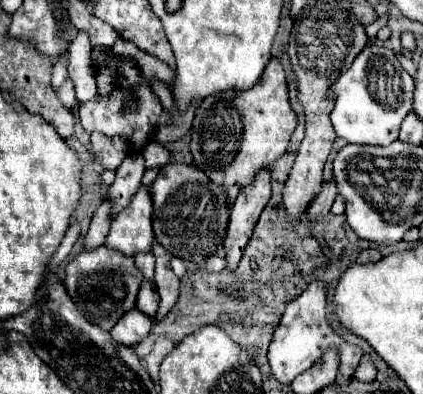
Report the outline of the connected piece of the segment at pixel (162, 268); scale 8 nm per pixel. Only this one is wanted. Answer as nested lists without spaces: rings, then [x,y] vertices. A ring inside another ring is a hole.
[[[153,241],[153,255],[157,259],[155,263],[155,279],[153,283],[157,285],[159,289],[159,295],[161,295],[161,303],[159,303],[159,311],[157,311],[157,319],[163,319],[167,315],[167,311],[175,305],[177,301],[177,295],[179,295],[179,279],[177,275],[173,273],[169,261],[169,253],[157,243]]]

